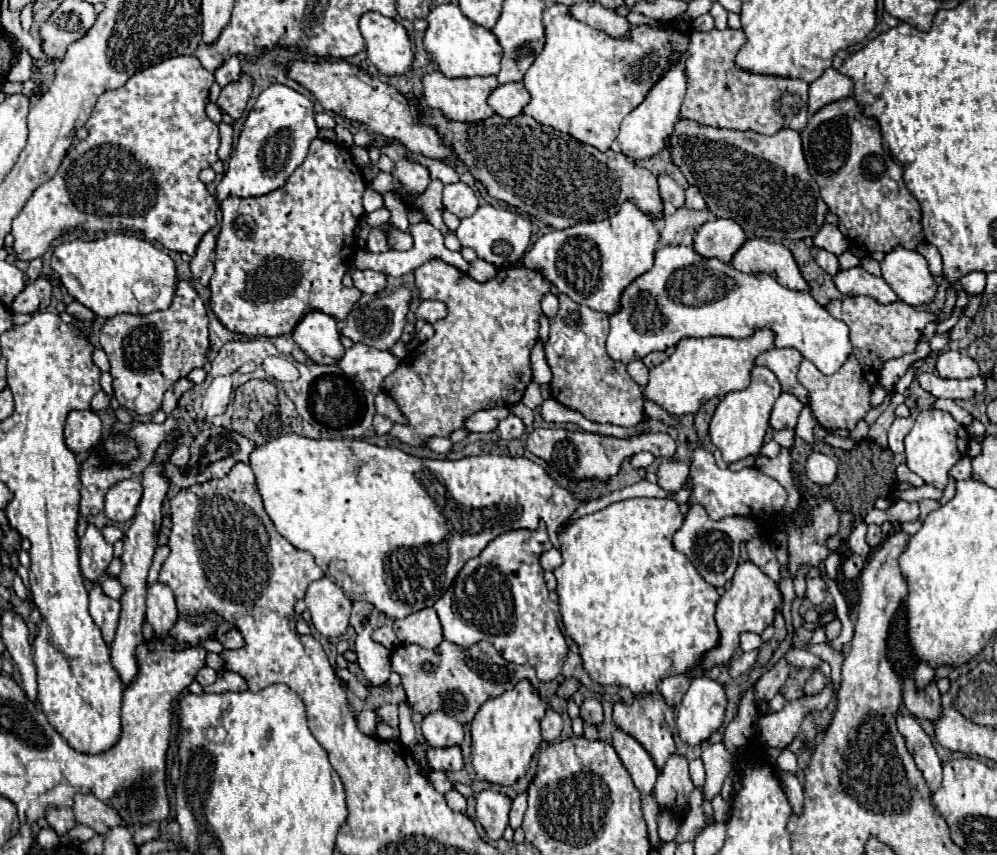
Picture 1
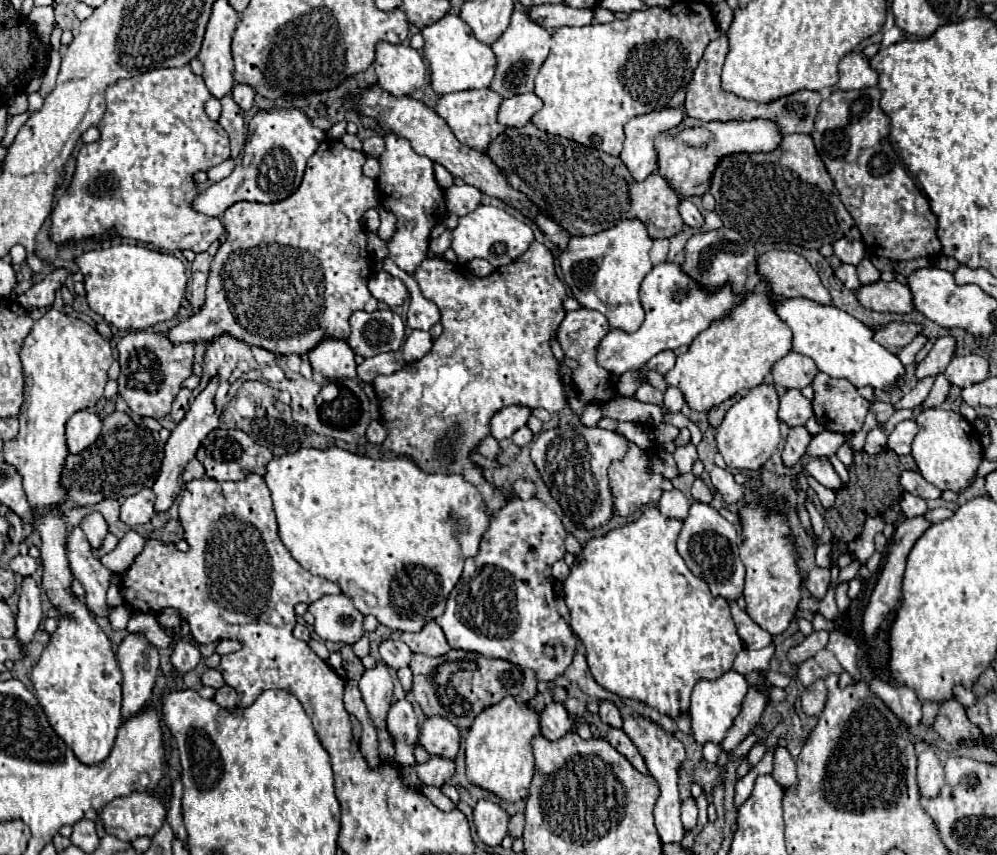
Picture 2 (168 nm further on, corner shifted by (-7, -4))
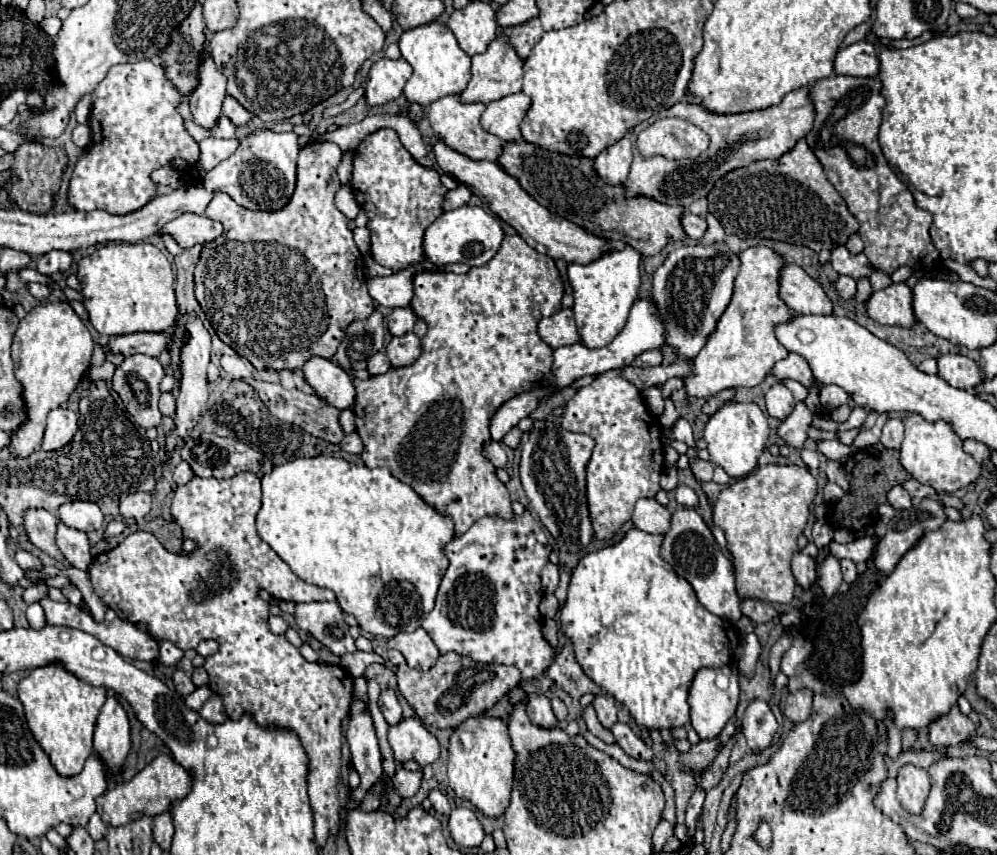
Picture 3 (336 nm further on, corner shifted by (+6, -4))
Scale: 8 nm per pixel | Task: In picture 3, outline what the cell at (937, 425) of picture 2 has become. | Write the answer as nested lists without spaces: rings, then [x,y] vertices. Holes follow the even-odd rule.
[[[912,413],[906,421],[906,433],[900,447],[900,463],[902,467],[924,485],[934,487],[936,491],[948,491],[954,493],[962,487],[968,487],[978,475],[980,465],[962,449],[962,439],[946,425],[946,421],[926,421],[922,415]]]

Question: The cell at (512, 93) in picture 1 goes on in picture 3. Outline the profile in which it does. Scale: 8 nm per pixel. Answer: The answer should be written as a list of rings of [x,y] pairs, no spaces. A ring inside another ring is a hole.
[[[524,93],[506,95],[498,101],[492,101],[486,107],[480,125],[492,135],[500,137],[502,141],[518,141],[522,139],[520,121],[524,119],[528,109],[530,109],[530,97],[526,97]]]

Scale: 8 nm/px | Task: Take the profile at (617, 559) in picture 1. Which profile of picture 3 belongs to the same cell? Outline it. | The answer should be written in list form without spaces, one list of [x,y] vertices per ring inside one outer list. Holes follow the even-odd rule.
[[[632,527],[618,543],[614,545],[608,545],[608,547],[602,547],[598,551],[592,551],[592,553],[586,553],[578,565],[574,567],[572,571],[572,577],[570,577],[570,585],[568,585],[568,597],[566,597],[566,603],[564,607],[560,609],[560,623],[562,623],[562,631],[564,635],[572,641],[574,645],[574,653],[576,653],[576,661],[580,663],[580,667],[584,669],[584,673],[602,689],[606,691],[608,695],[612,695],[620,705],[628,707],[630,709],[630,715],[636,719],[636,723],[644,729],[674,729],[674,727],[684,727],[686,723],[690,723],[690,715],[688,715],[688,703],[686,703],[686,695],[688,695],[688,687],[690,687],[690,681],[694,679],[696,671],[702,669],[702,667],[722,667],[722,665],[728,665],[734,657],[734,651],[740,643],[740,639],[736,637],[736,633],[726,625],[724,619],[712,615],[708,609],[704,609],[690,583],[682,577],[678,577],[674,573],[674,569],[660,557],[660,545],[662,545],[662,539],[664,535],[650,535],[650,533],[644,533],[636,527]]]

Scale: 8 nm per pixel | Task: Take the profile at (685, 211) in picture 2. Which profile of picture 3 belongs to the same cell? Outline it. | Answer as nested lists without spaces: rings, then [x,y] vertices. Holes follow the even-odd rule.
[[[690,211],[682,213],[680,223],[682,223],[684,233],[688,237],[692,237],[692,239],[700,239],[704,235],[704,231],[706,231],[706,221],[702,217],[698,217],[698,215],[692,215]]]

